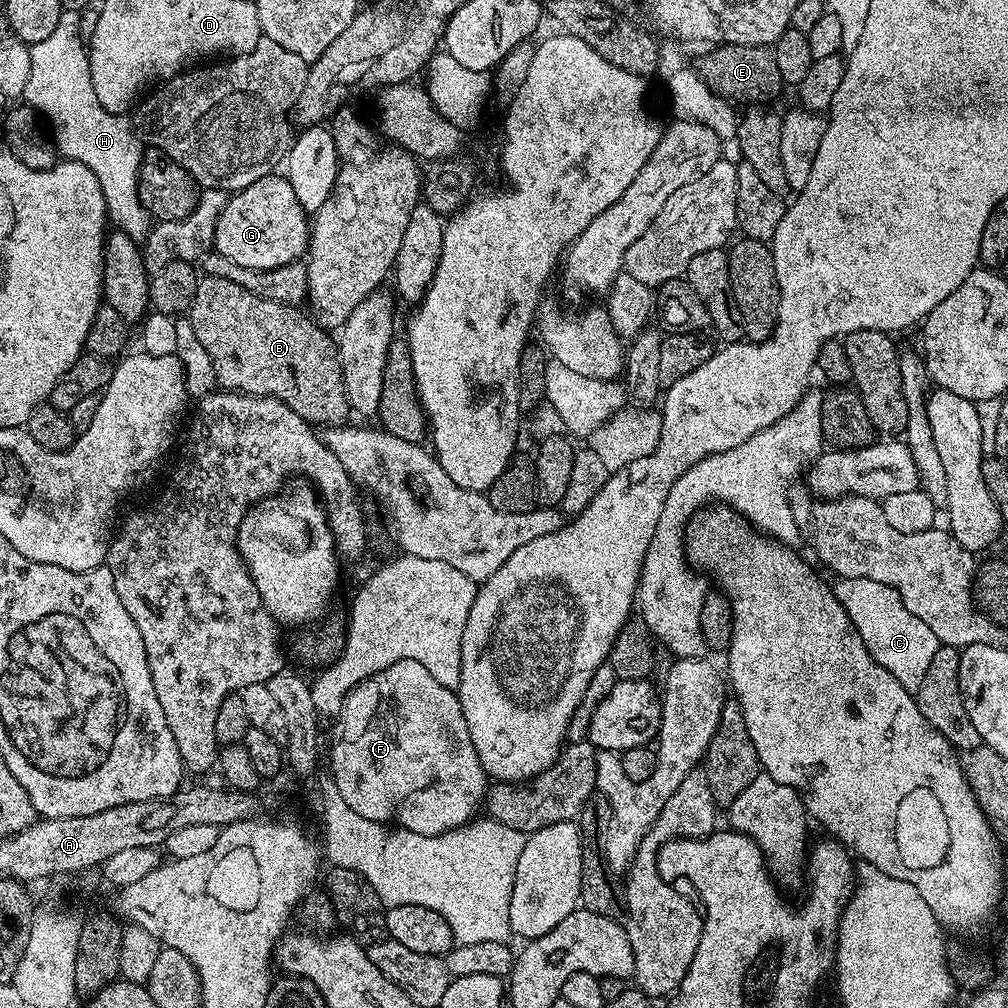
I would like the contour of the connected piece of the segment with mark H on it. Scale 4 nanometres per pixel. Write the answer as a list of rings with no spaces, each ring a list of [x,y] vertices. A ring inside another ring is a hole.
[[[66,10],[58,18],[58,26],[54,26],[50,38],[42,38],[42,42],[31,45],[30,78],[26,82],[23,99],[46,121],[50,135],[56,142],[57,153],[73,165],[94,170],[94,178],[98,178],[102,194],[106,198],[109,221],[119,231],[130,234],[130,238],[140,242],[150,229],[150,217],[138,194],[142,141],[136,135],[133,125],[124,121],[123,115],[107,112],[102,102],[98,102],[98,94],[94,94],[86,44],[82,36],[80,40],[80,16],[79,11]]]

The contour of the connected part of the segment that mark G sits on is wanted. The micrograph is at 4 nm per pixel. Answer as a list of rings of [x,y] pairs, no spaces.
[[[269,174],[233,192],[217,220],[214,251],[254,270],[295,264],[308,251],[310,216],[294,198],[287,175]]]

